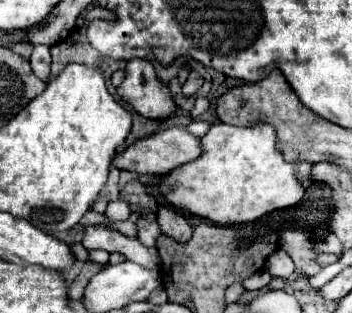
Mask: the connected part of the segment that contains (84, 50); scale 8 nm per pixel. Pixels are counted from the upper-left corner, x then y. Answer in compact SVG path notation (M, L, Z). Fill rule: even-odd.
M77 27L73 31L75 39L69 39L69 43L59 43L51 47L51 57L53 57L53 65L51 65L51 79L57 77L65 65L69 63L81 63L81 65L91 65L97 67L99 63L99 55L97 49L93 49L89 45L89 41L85 39L85 27ZM57 63L61 67L57 67Z

